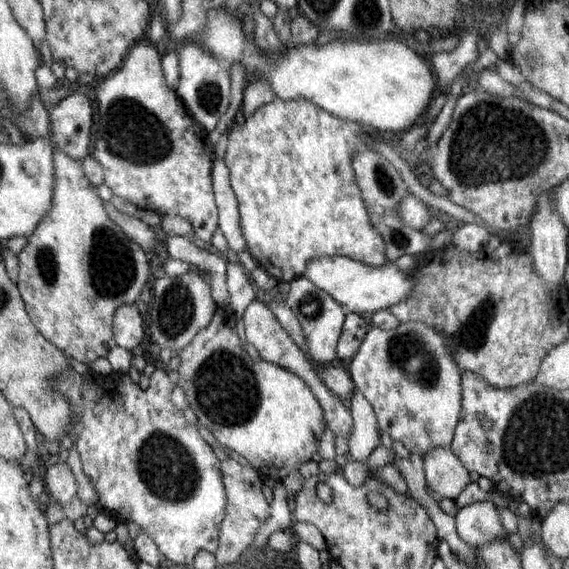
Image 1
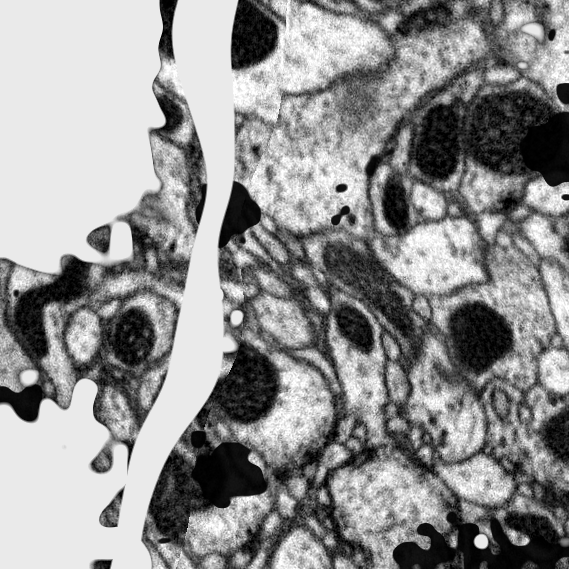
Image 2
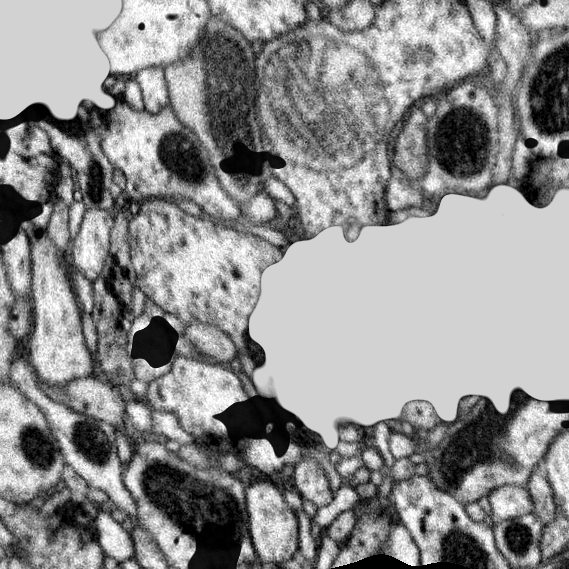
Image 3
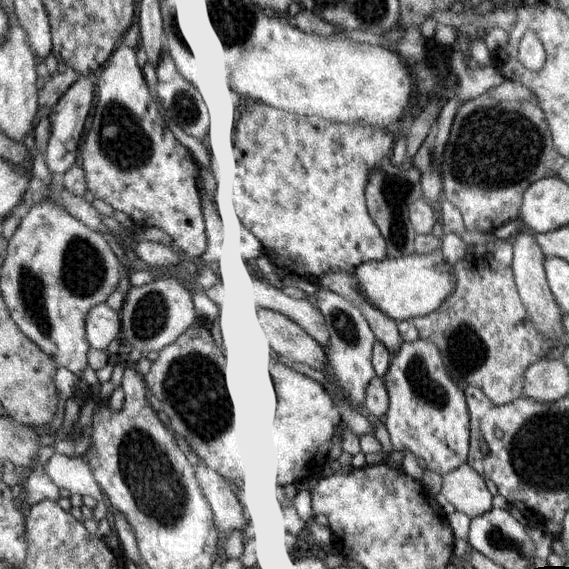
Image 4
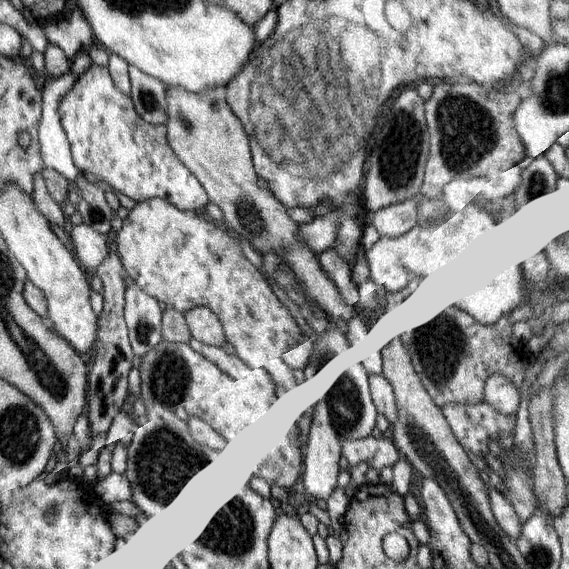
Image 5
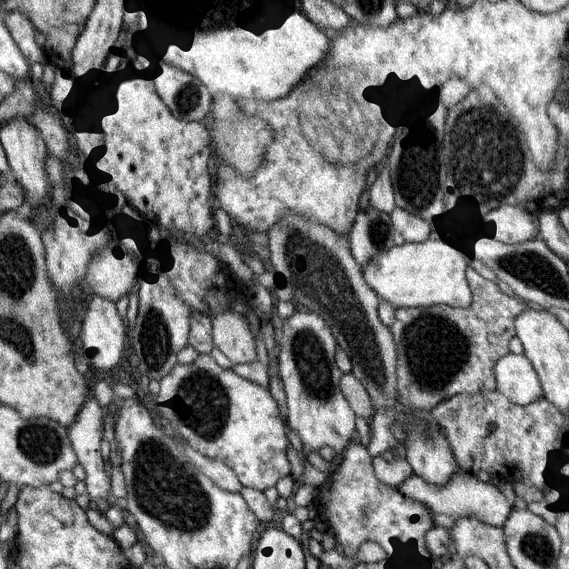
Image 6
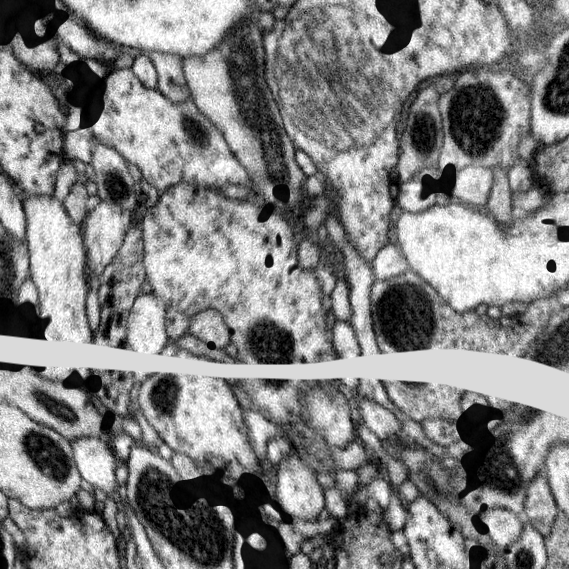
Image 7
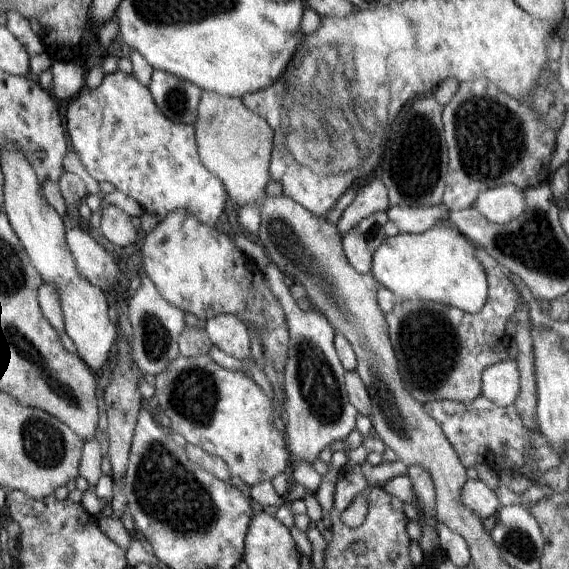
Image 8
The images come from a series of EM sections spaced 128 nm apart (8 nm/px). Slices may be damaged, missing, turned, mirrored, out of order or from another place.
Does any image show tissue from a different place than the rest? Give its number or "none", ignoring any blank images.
none

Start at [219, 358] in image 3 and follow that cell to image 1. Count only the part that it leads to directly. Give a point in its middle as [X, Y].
[262, 328]

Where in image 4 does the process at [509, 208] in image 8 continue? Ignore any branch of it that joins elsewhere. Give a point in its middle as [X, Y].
[547, 204]

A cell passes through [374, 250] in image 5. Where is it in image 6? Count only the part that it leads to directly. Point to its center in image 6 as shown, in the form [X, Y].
[425, 275]

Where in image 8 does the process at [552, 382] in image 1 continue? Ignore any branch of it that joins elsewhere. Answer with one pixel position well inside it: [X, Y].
[501, 383]

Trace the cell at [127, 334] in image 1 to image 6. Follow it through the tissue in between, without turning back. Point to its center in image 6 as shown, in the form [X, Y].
[103, 334]

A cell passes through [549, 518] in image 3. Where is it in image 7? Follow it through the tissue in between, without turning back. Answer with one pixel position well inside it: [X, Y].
[541, 509]

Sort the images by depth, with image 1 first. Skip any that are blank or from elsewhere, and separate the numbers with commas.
1, 4, 2, 6, 8, 5, 7, 3

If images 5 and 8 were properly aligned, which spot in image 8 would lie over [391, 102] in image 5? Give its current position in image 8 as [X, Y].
[406, 114]

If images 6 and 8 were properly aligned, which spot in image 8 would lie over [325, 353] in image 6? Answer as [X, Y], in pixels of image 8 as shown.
[329, 350]

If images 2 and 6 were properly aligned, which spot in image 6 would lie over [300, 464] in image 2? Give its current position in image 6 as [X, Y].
[276, 482]

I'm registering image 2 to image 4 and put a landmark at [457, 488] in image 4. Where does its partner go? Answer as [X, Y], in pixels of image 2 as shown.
[471, 474]

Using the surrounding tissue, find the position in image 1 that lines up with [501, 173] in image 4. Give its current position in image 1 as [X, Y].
[514, 166]

